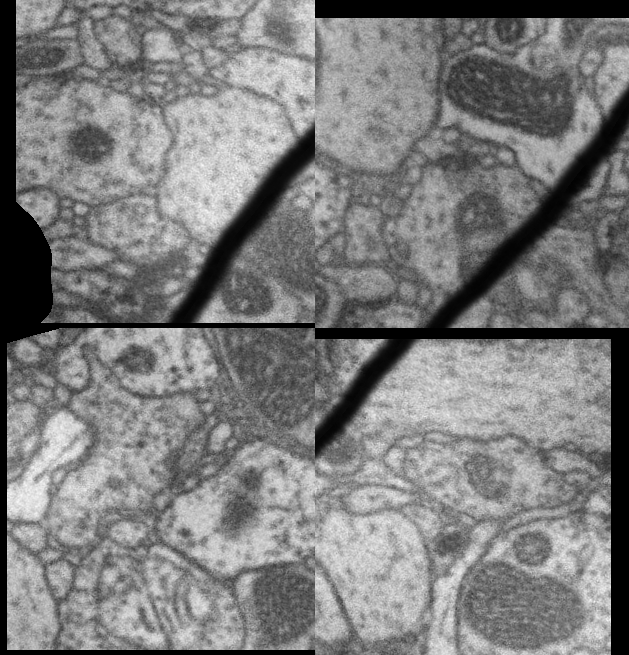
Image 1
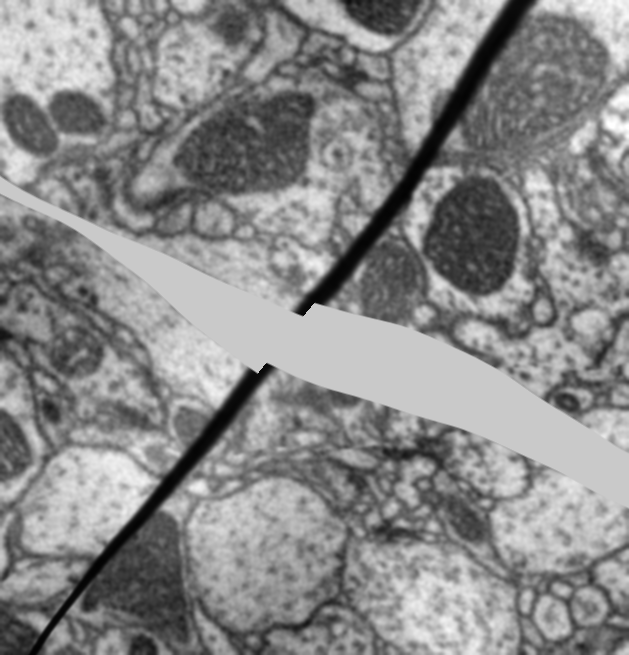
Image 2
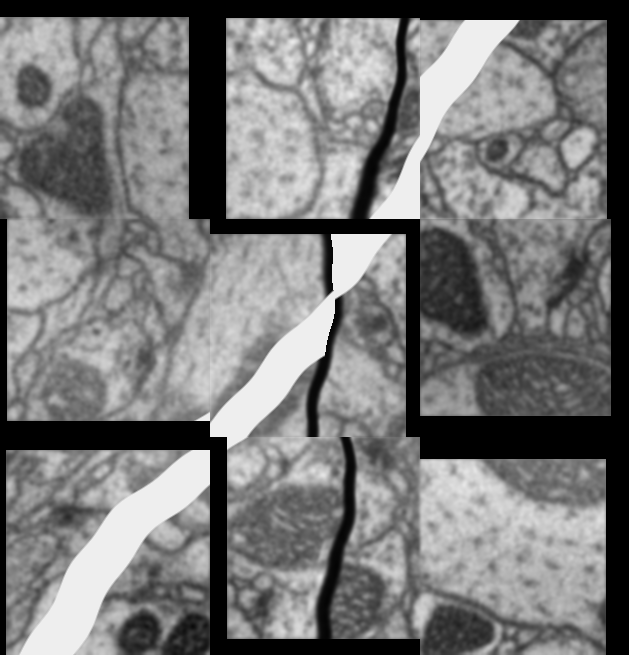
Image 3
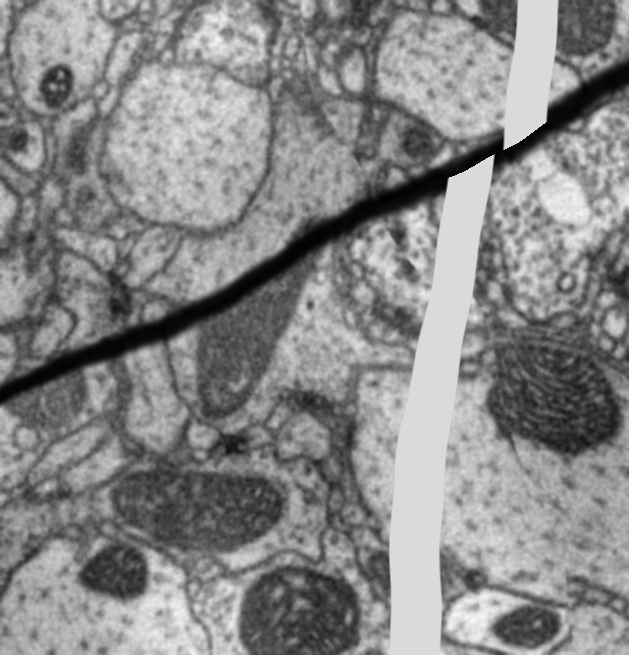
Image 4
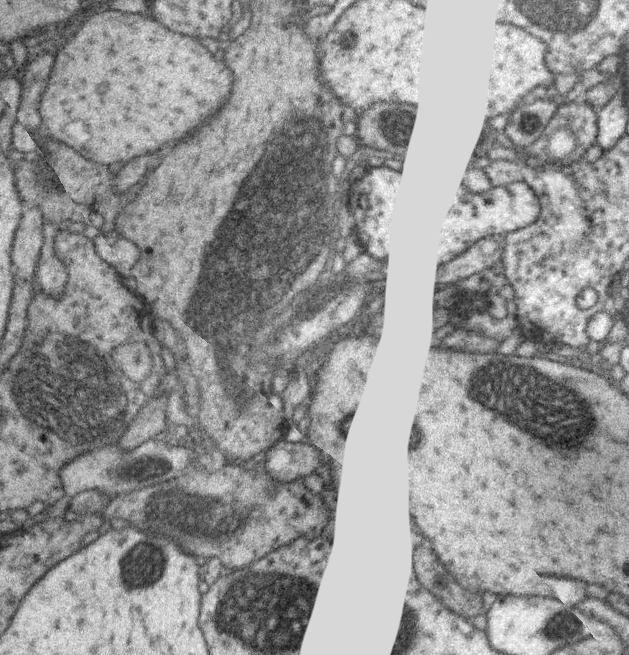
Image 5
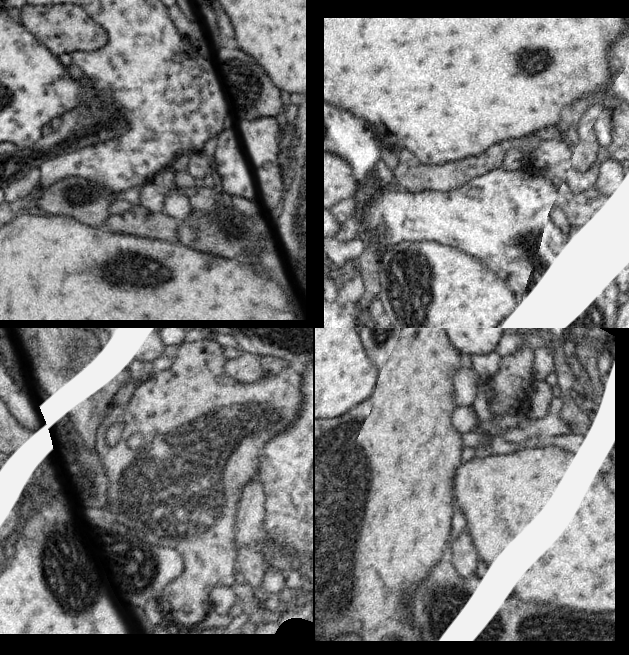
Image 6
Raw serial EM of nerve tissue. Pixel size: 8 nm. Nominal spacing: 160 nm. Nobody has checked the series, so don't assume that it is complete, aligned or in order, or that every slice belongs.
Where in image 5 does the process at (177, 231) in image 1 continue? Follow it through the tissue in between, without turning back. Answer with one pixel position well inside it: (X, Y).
(199, 2)

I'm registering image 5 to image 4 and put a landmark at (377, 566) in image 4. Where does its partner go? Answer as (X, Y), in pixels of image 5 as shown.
(451, 586)

